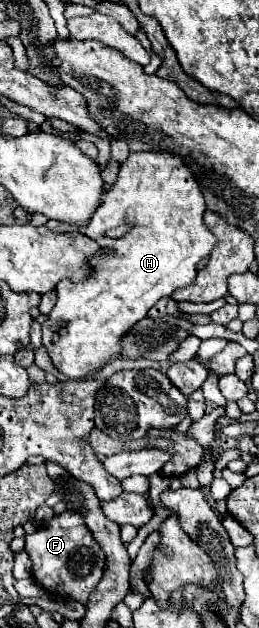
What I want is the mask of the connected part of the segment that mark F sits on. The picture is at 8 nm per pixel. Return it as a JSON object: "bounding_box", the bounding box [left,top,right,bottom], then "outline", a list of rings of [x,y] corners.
{"bounding_box":[26,509,106,605],"outline":[[[66,509],[60,515],[54,515],[48,523],[38,527],[32,535],[26,535],[26,551],[34,561],[32,577],[52,597],[66,597],[86,605],[88,595],[104,577],[104,567],[106,567],[104,551],[92,537],[82,515],[78,515],[72,509]]]}

